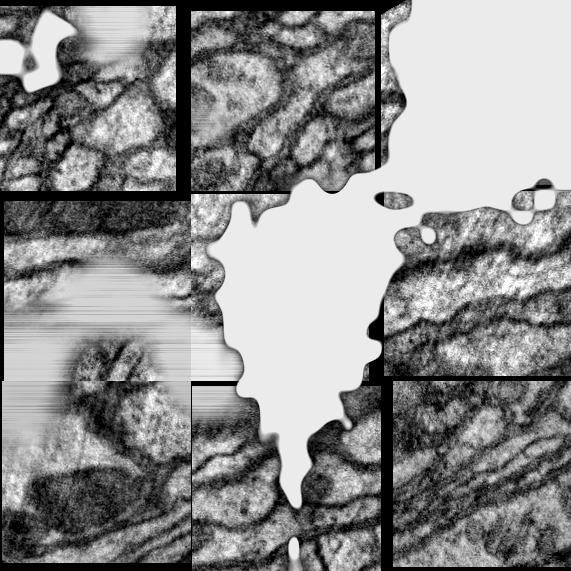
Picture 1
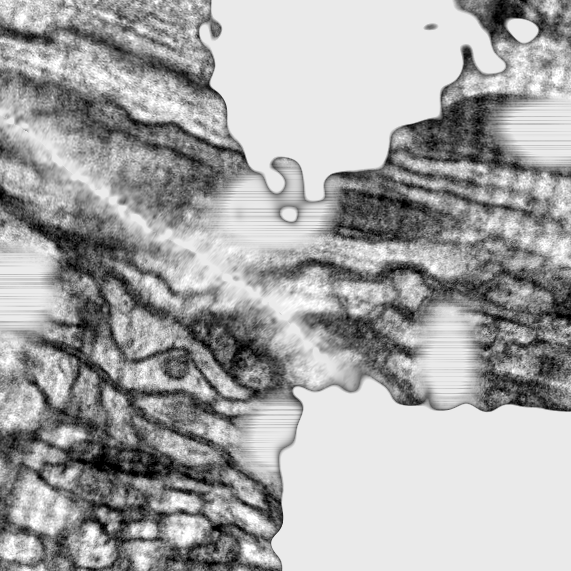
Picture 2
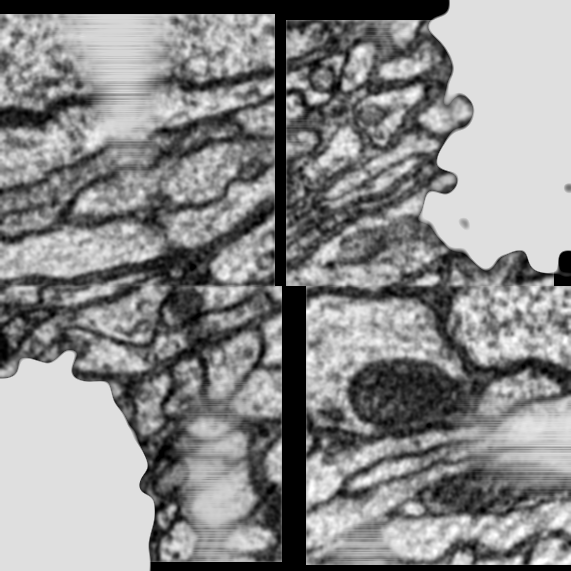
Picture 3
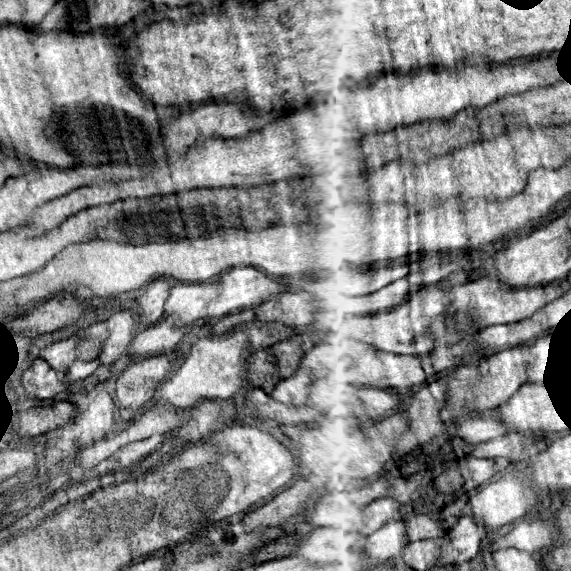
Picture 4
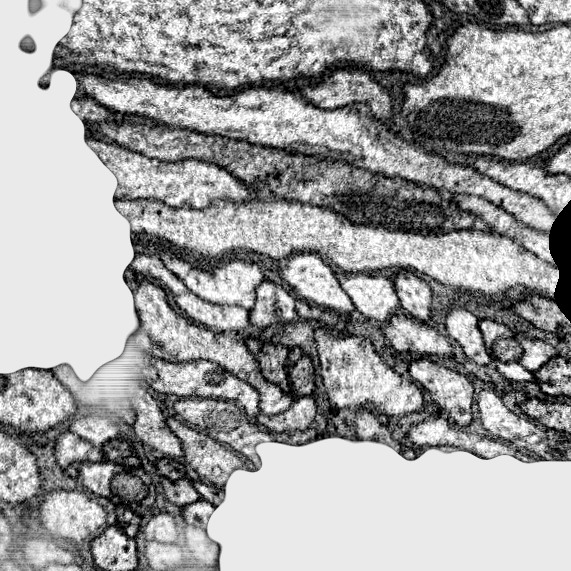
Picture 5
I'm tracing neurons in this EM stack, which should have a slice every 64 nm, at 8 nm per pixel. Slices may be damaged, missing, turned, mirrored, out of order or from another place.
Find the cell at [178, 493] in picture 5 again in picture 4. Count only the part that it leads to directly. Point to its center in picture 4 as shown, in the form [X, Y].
[405, 491]

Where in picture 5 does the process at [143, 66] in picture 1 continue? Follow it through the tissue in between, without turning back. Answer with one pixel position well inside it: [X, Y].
[67, 448]

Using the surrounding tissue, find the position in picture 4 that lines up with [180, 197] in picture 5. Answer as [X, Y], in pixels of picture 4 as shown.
[399, 207]

